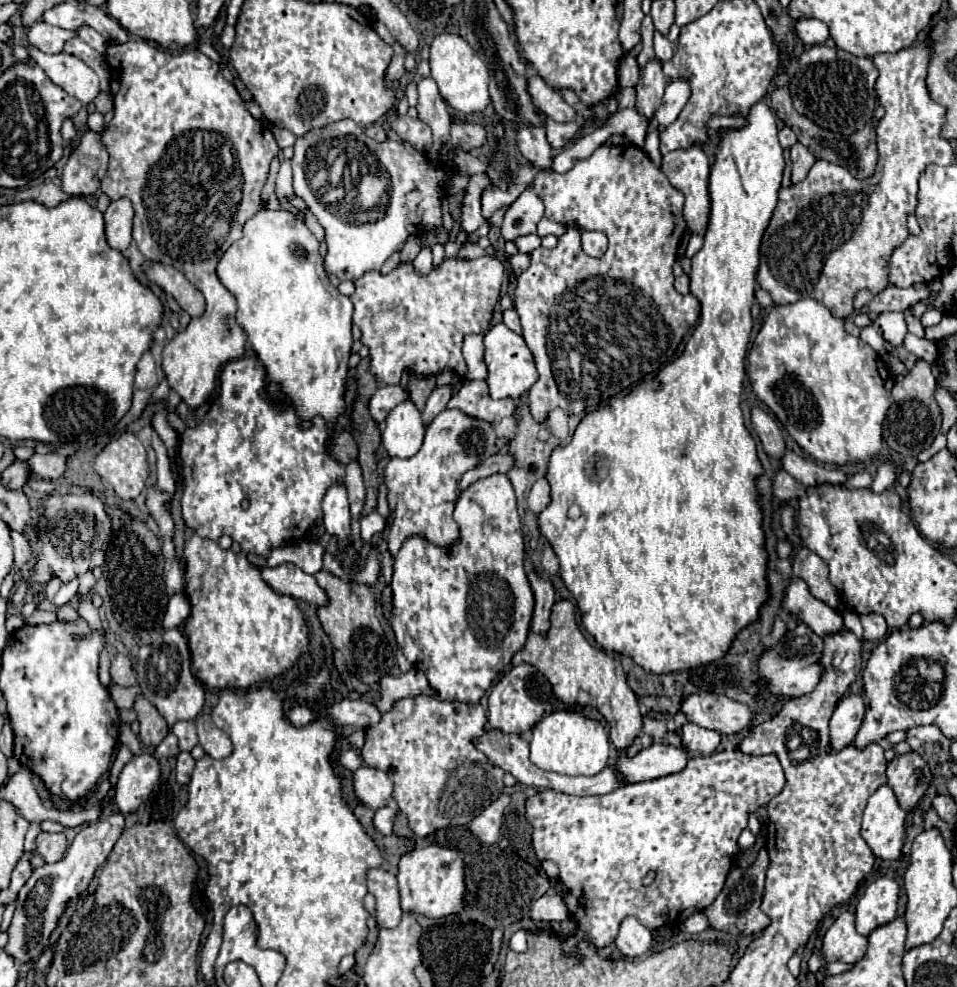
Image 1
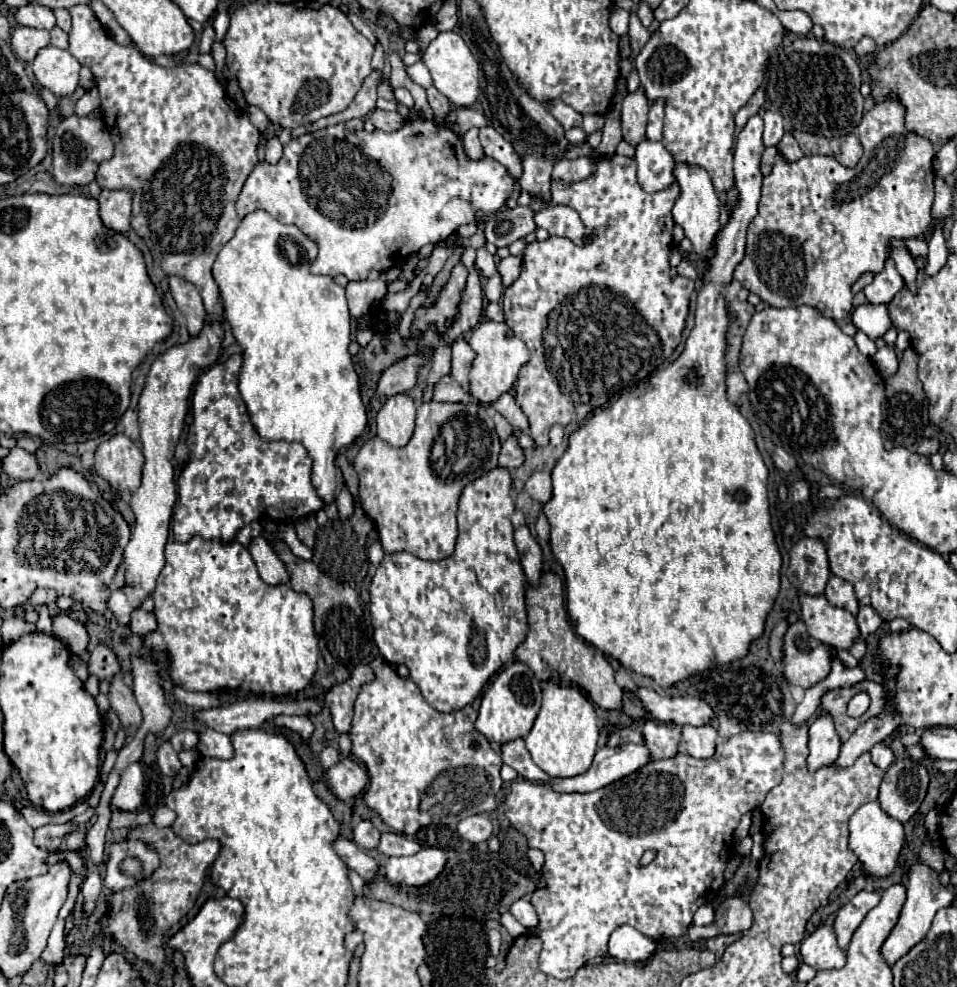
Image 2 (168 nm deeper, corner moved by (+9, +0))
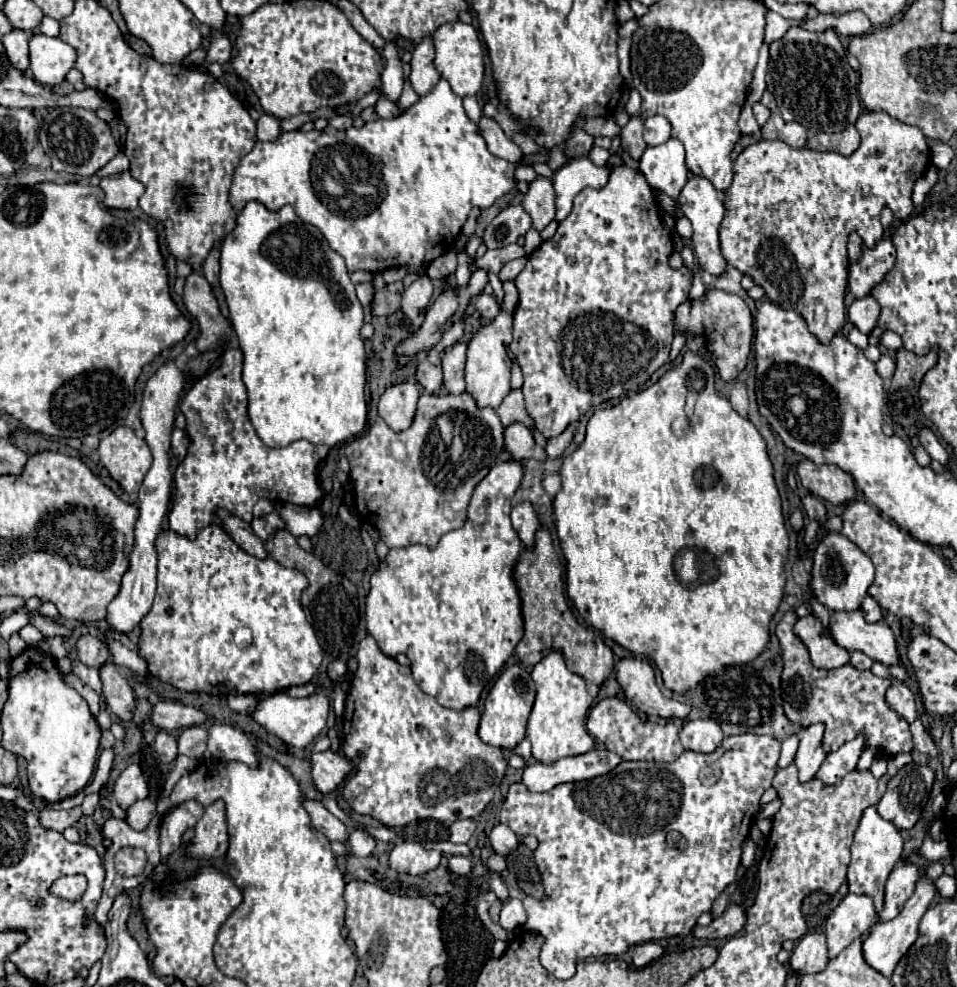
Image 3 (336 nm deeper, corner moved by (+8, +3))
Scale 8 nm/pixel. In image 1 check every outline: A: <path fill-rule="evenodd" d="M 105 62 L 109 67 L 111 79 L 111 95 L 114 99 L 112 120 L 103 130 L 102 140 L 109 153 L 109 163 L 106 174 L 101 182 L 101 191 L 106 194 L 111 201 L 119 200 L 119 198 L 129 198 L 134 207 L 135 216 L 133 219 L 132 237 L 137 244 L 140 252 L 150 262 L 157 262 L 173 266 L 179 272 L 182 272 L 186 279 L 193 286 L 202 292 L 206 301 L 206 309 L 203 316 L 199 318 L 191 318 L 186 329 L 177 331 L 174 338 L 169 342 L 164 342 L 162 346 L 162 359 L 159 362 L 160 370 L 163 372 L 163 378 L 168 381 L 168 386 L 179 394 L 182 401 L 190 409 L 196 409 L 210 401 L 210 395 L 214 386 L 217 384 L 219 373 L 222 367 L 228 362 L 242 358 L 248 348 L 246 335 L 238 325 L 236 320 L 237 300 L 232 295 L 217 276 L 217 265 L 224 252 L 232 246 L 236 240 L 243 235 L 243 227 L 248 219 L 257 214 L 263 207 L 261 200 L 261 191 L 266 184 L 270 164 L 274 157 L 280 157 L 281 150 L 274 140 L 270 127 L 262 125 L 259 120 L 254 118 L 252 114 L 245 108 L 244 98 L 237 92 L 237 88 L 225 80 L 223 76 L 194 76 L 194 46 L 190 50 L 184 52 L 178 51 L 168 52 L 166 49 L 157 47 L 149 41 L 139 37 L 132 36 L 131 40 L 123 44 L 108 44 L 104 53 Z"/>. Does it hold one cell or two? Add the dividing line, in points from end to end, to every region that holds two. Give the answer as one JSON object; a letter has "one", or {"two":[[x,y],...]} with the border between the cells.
{"A":"one"}

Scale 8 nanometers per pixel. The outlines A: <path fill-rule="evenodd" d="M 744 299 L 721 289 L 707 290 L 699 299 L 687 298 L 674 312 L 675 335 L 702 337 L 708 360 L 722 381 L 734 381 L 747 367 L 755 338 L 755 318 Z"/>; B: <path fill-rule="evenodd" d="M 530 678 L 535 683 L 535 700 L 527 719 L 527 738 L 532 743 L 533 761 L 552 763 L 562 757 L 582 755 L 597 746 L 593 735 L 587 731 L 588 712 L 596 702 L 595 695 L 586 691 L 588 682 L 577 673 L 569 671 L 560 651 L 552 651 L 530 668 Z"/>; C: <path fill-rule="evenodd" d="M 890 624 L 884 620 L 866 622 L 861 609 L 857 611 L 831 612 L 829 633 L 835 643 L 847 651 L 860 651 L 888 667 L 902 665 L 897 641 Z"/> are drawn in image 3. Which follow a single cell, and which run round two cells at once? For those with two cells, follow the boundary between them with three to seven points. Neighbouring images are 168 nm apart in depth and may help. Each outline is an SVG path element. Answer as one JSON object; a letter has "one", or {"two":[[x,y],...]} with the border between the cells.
{"A":"one","B":"one","C":"one"}

